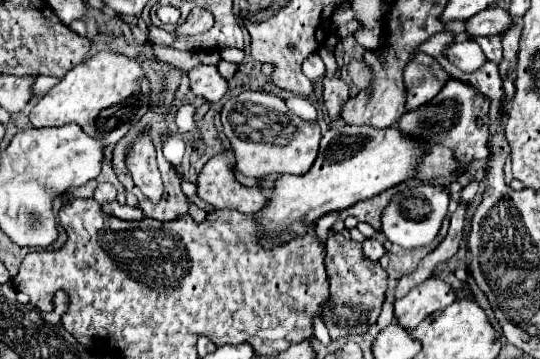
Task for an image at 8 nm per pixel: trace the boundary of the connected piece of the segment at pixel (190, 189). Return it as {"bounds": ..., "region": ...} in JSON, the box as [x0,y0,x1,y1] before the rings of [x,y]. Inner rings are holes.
{"bounds":[181,179,213,212],"region":[[[181,179],[181,188],[183,190],[183,192],[186,194],[186,196],[192,201],[194,202],[199,208],[205,210],[205,212],[213,212],[213,208],[205,203],[204,201],[202,201],[198,196],[197,196],[197,188],[196,185],[185,180],[185,179]]]}

